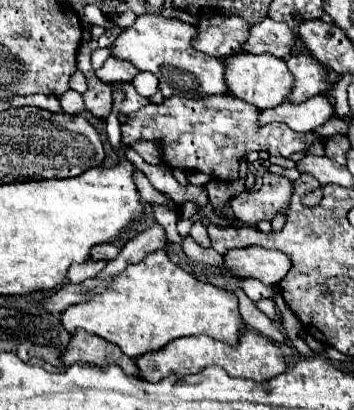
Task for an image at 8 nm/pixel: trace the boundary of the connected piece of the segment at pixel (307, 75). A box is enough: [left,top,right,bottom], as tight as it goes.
[286,55,328,103]

